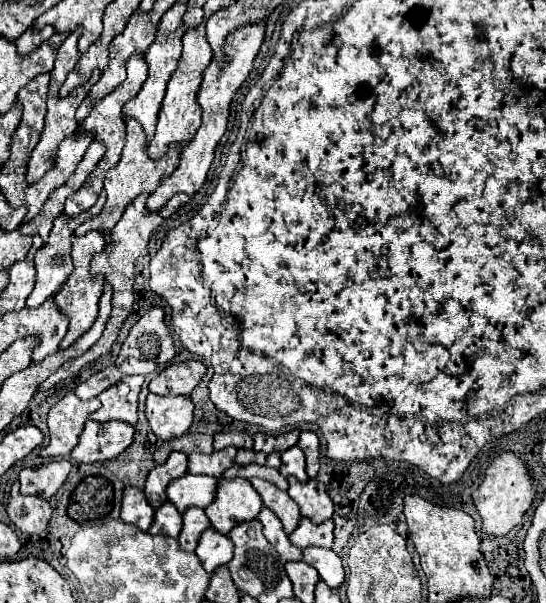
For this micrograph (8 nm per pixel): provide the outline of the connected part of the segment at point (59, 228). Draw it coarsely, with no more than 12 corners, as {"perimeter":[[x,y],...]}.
{"perimeter":[[105,205],[57,217],[35,253],[37,281],[27,307],[39,307],[73,271],[71,235]]}

